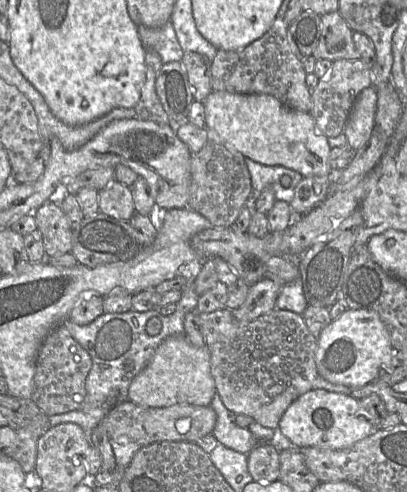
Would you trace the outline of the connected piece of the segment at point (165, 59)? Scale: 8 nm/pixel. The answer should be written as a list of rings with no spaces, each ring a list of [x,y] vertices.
[[[170,20],[160,27],[146,27],[142,25],[137,27],[145,50],[147,48],[154,49],[160,55],[163,64],[182,60],[184,51],[178,42]]]

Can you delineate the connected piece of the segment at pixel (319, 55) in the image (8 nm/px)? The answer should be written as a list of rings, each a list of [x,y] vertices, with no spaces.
[[[339,11],[324,14],[321,19],[321,37],[313,52],[316,60],[340,59],[358,60],[361,58],[353,41],[354,31],[349,27]]]

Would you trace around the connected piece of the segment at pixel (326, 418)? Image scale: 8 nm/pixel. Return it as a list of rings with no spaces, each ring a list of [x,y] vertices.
[[[311,389],[287,408],[277,429],[299,448],[319,447],[340,450],[370,436],[374,431],[374,425],[363,415],[359,400],[342,393]]]

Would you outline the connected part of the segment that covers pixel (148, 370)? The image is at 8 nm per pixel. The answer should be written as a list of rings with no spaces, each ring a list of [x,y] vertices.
[[[170,336],[160,343],[146,367],[131,381],[128,400],[143,407],[162,408],[182,403],[208,406],[216,391],[206,345],[195,347],[186,336]]]

